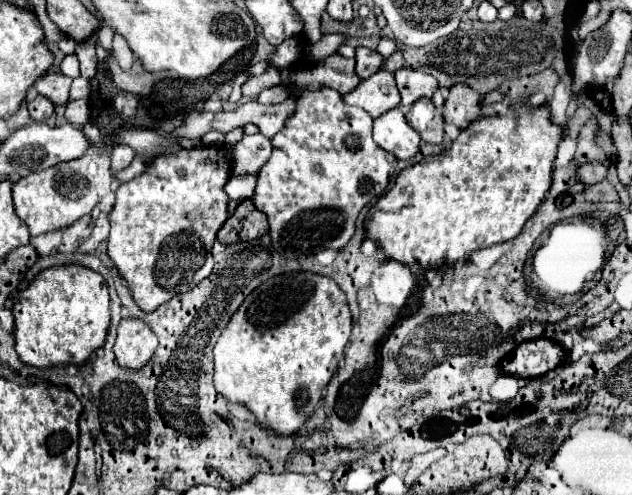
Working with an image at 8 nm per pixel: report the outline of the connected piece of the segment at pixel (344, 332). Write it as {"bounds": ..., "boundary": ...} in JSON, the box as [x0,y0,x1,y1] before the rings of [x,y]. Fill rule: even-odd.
{"bounds":[214,272,352,436],"boundary":[[[288,272],[262,282],[252,290],[240,308],[232,314],[228,326],[214,346],[214,386],[230,402],[242,402],[254,414],[260,426],[274,430],[278,436],[298,432],[312,416],[322,398],[322,390],[344,358],[344,348],[350,340],[352,314],[346,294],[340,286],[314,272]]]}

